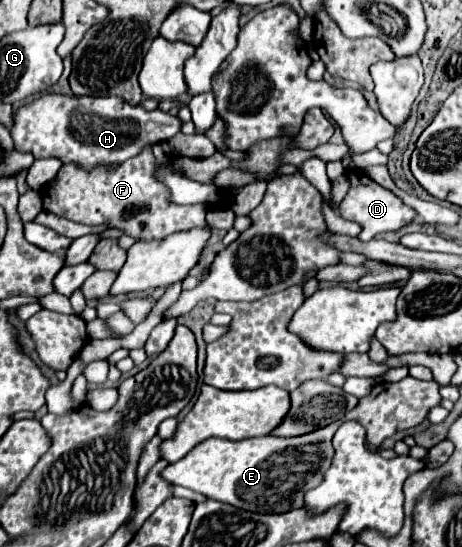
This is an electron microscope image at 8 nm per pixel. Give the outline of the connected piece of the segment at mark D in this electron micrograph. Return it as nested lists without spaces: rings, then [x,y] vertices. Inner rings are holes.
[[[348,170],[348,182],[350,182],[350,188],[344,196],[344,200],[340,202],[338,206],[338,212],[344,220],[352,220],[352,222],[358,222],[362,226],[362,232],[360,232],[360,238],[364,242],[376,238],[378,234],[382,232],[394,232],[394,230],[400,230],[404,228],[406,224],[410,224],[414,218],[416,218],[416,210],[406,206],[394,192],[390,192],[388,188],[380,186],[378,182],[370,180],[362,170]]]

